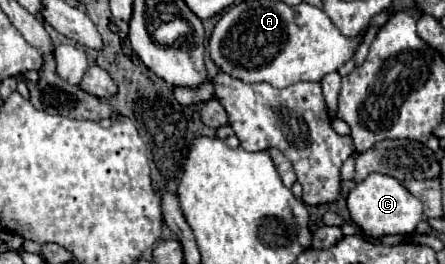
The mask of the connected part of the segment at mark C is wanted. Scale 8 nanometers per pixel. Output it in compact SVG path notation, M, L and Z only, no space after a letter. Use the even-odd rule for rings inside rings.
M382 173L368 175L348 193L346 201L352 221L362 229L366 237L372 239L380 239L386 235L412 235L422 219L422 203L406 191L402 181Z

